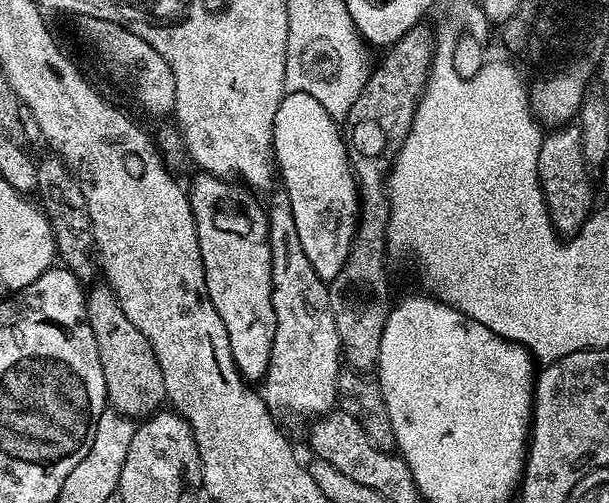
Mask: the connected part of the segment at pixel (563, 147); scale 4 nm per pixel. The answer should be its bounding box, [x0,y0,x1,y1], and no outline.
[537,127,593,235]

